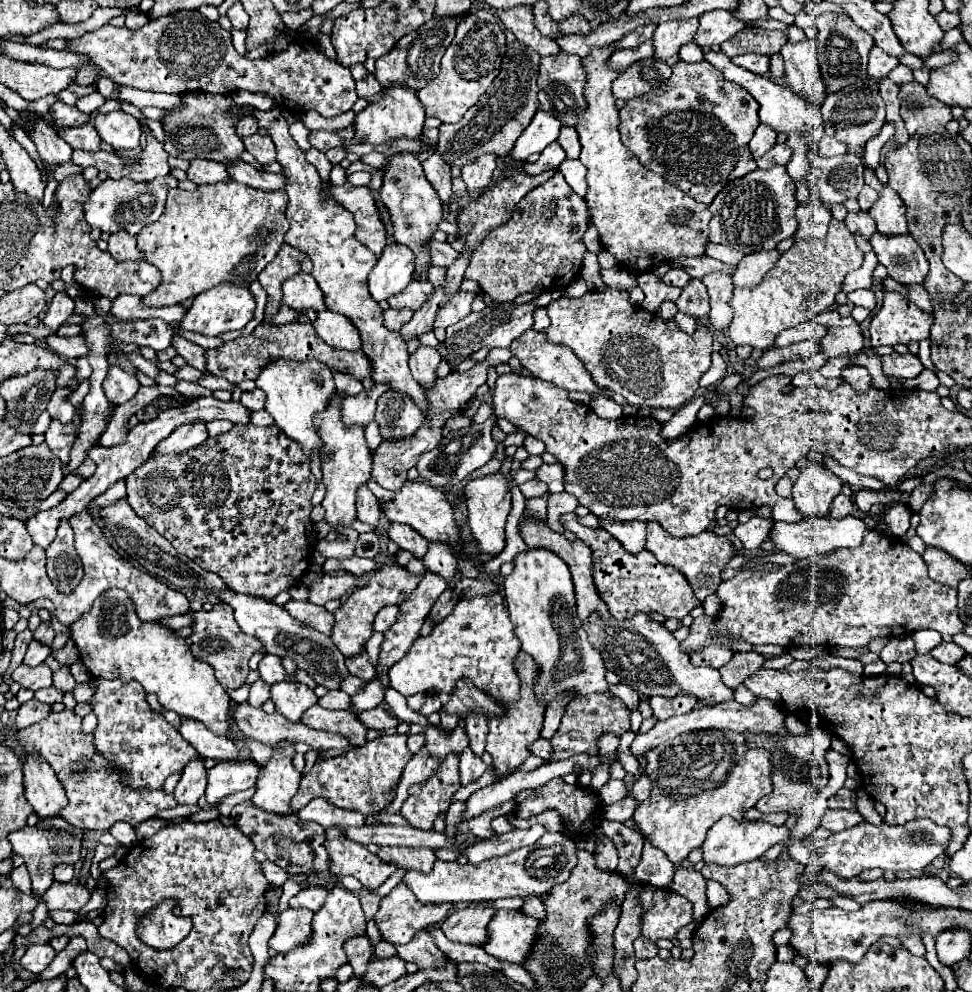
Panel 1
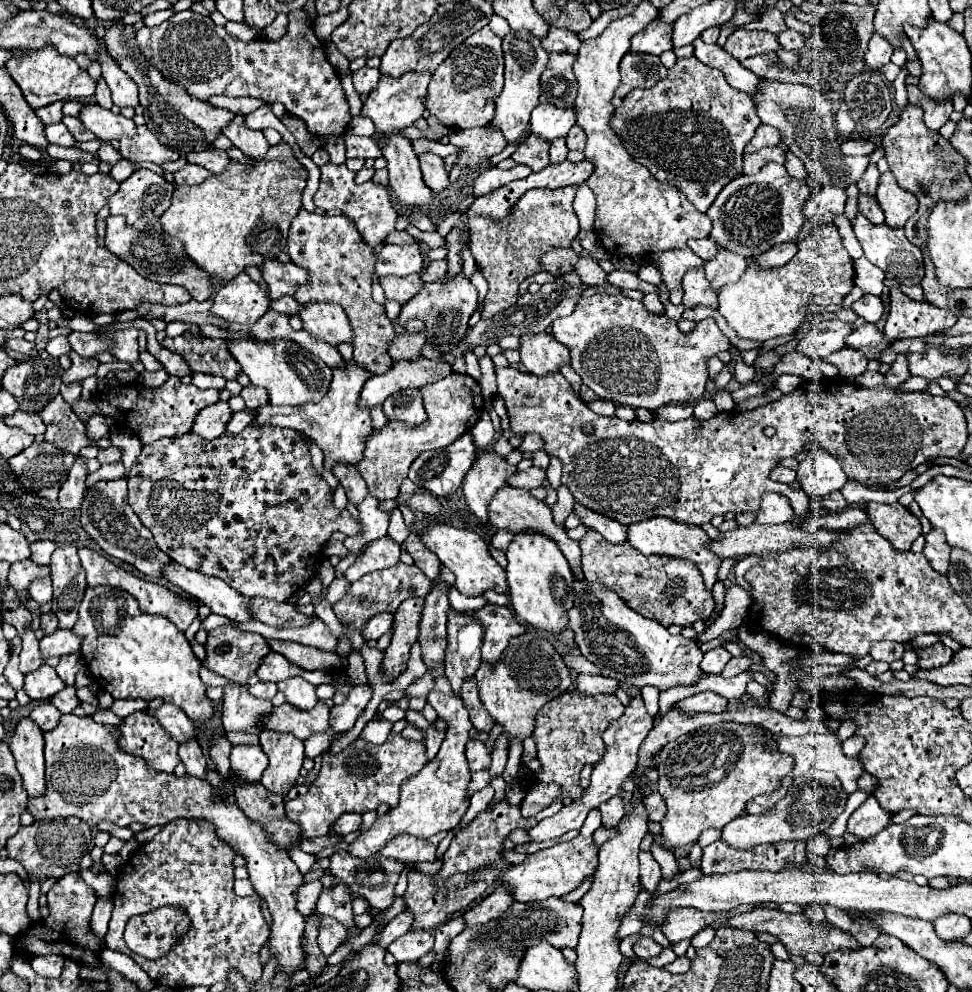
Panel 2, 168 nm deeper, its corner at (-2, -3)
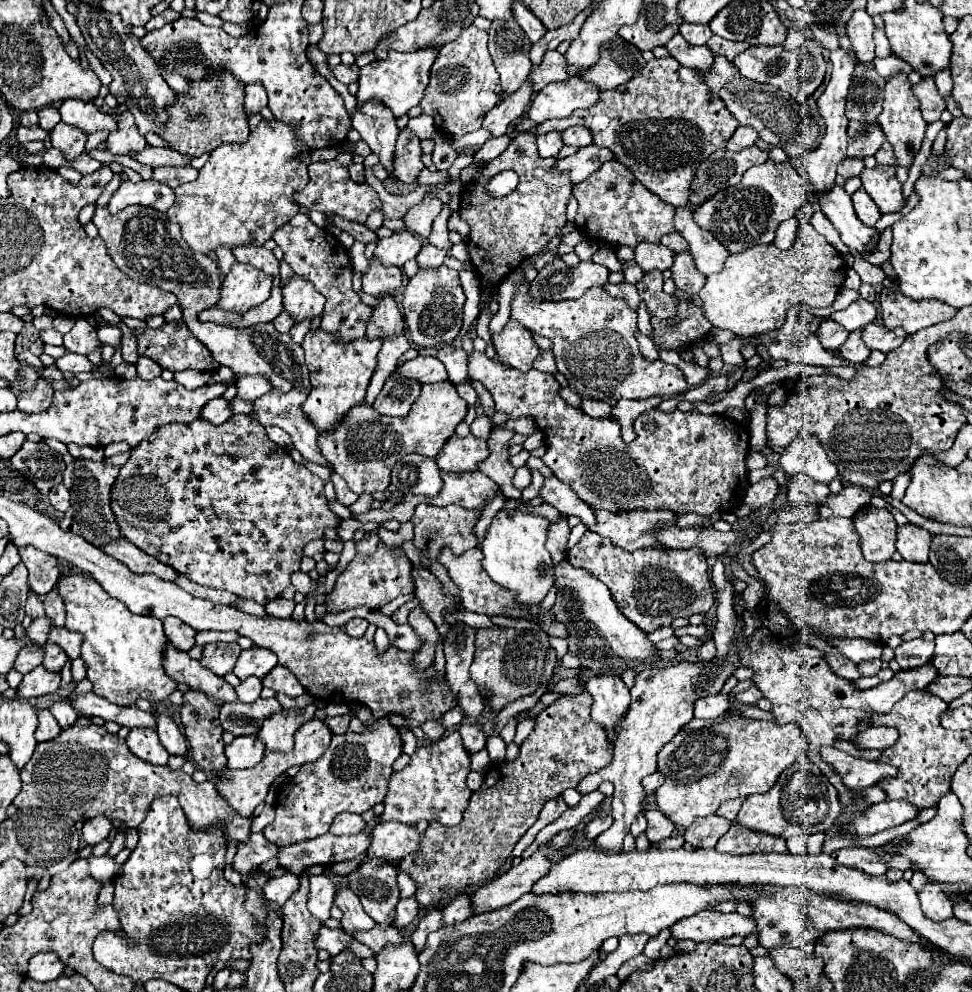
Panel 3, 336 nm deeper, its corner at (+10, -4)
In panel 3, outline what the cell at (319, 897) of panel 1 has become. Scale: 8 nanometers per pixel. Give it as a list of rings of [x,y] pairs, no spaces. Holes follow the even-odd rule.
[[[284,874],[280,878],[272,878],[264,886],[264,896],[266,900],[282,906],[292,896],[292,892],[296,892],[296,888],[300,888],[300,878],[292,874]]]

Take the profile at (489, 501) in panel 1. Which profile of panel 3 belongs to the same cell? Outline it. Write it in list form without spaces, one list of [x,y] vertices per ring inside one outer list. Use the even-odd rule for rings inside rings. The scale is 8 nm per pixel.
[[[468,434],[466,438],[448,438],[440,450],[436,462],[442,472],[476,472],[478,464],[488,458],[488,446],[484,440]]]

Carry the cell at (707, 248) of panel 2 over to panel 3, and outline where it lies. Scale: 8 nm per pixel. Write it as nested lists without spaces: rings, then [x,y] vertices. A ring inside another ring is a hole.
[[[666,234],[666,236],[660,240],[660,244],[668,246],[668,248],[670,248],[672,252],[676,252],[676,254],[688,252],[688,242],[686,242],[680,234]]]

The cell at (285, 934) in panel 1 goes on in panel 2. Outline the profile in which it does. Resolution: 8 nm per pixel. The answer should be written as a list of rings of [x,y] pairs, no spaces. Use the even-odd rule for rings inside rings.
[[[320,917],[320,935],[318,935],[318,945],[320,945],[320,951],[328,957],[336,951],[336,947],[340,943],[344,943],[346,939],[350,937],[356,937],[360,935],[360,927],[352,927],[352,929],[346,929],[344,925],[340,925],[336,919],[332,917]]]

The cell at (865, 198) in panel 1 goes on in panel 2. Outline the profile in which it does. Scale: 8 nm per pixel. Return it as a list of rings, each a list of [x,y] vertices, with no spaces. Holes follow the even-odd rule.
[[[870,163],[868,169],[864,171],[862,179],[856,183],[860,193],[868,193],[868,195],[874,195],[876,193],[876,187],[878,187],[878,179],[880,179],[880,171],[876,167],[876,163]]]

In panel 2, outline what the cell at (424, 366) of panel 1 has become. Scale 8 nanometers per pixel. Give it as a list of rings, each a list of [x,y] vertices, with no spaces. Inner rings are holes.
[[[424,331],[420,333],[398,333],[390,343],[388,343],[388,355],[392,359],[418,359],[420,357],[420,347],[426,343]]]

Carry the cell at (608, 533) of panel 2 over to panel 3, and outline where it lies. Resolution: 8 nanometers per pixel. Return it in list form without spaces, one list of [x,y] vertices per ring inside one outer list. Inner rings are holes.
[[[554,476],[548,478],[548,480],[544,480],[542,498],[548,504],[552,504],[558,512],[562,512],[564,516],[578,516],[588,528],[596,524],[596,516],[594,516],[592,508],[588,508],[584,502],[580,502],[578,496],[570,490],[570,486],[562,484]]]

